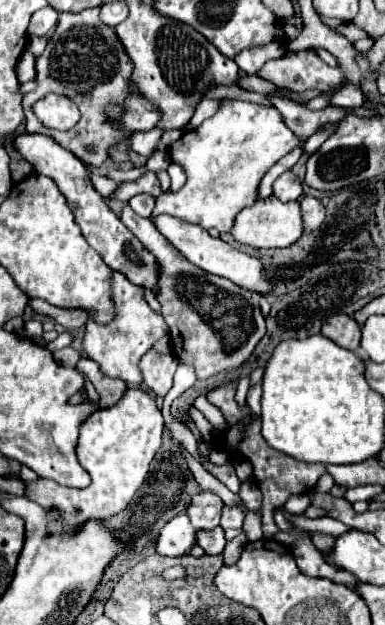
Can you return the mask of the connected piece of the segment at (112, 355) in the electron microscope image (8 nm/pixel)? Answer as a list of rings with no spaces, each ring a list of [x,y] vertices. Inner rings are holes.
[[[112,272],[112,304],[115,306],[116,315],[110,324],[98,324],[94,318],[86,322],[86,336],[84,336],[84,350],[88,358],[100,364],[102,372],[112,378],[122,378],[128,384],[140,384],[142,374],[138,370],[140,358],[150,350],[150,346],[168,334],[168,326],[162,314],[154,312],[144,296],[140,286],[134,286],[124,274]]]

